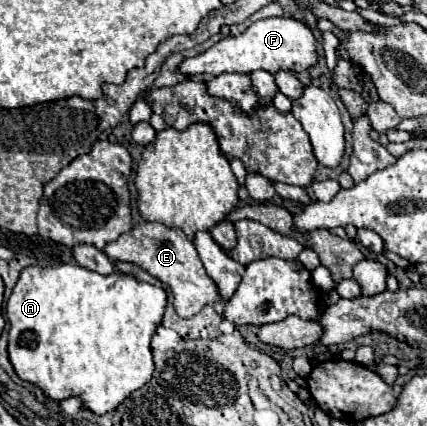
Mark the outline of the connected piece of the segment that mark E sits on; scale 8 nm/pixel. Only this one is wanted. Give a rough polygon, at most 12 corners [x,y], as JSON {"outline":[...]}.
{"outline":[[140,222],[102,252],[170,286],[192,318],[220,300],[178,228]]}

